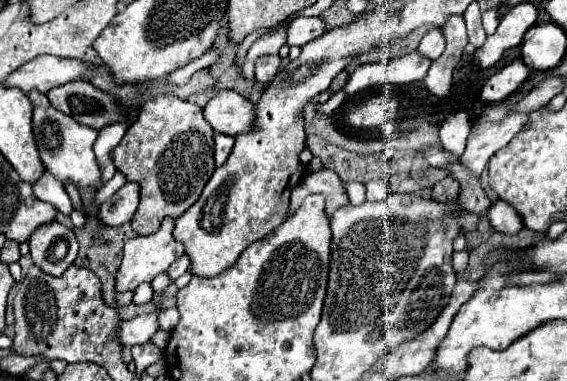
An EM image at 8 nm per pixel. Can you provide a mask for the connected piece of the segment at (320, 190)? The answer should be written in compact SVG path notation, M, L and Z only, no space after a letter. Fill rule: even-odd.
M325 168L313 172L313 174L307 174L301 180L301 184L293 188L291 202L289 202L289 214L293 214L309 194L321 194L325 198L325 214L329 218L333 216L333 212L337 208L341 208L349 202L339 176L333 170L325 170Z

